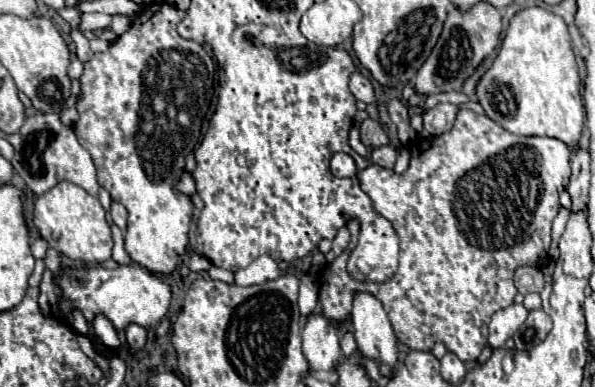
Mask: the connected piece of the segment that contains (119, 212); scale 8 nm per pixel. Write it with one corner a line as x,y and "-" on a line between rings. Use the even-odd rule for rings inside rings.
113,202
109,214
111,214
113,222
115,222
121,230
125,230
125,226
127,226
127,210
125,210
125,206
119,204
119,202

